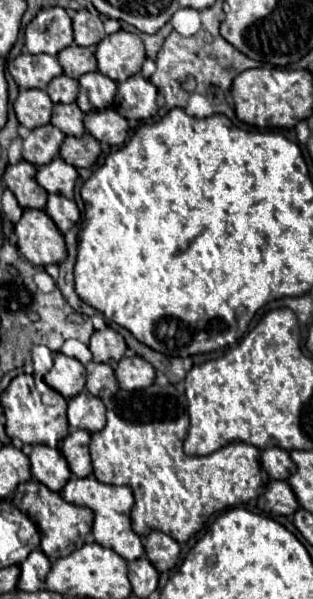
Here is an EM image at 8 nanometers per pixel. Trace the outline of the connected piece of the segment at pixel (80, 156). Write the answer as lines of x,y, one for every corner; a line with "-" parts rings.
85,133
83,137
65,137
61,149
59,149
59,157
67,163
71,163
73,167
85,167
89,169
97,157
101,153
101,147
97,145
97,139
89,133

